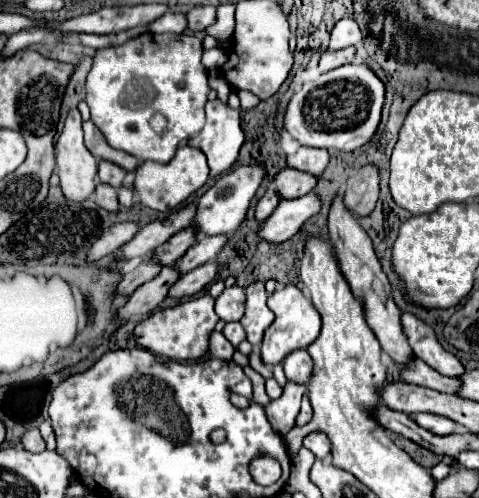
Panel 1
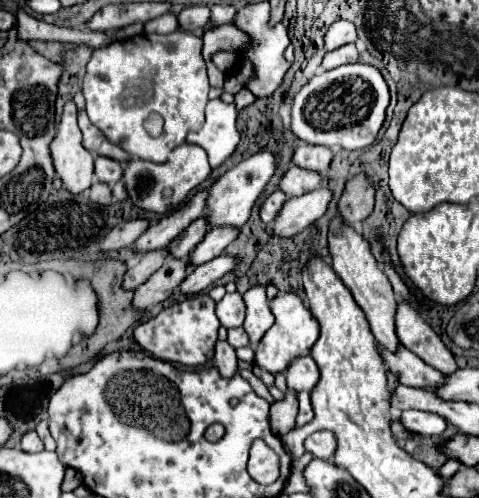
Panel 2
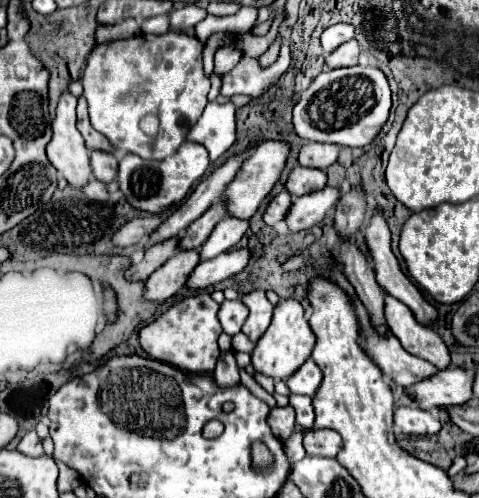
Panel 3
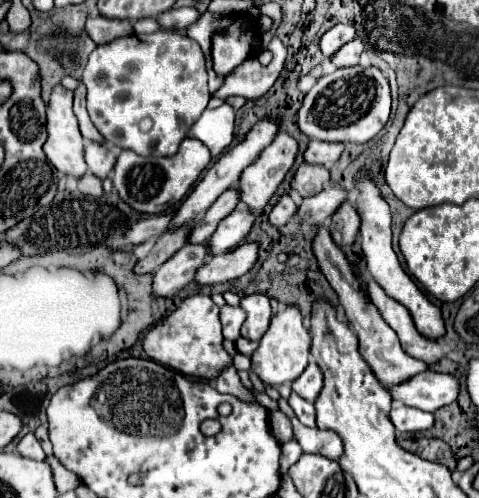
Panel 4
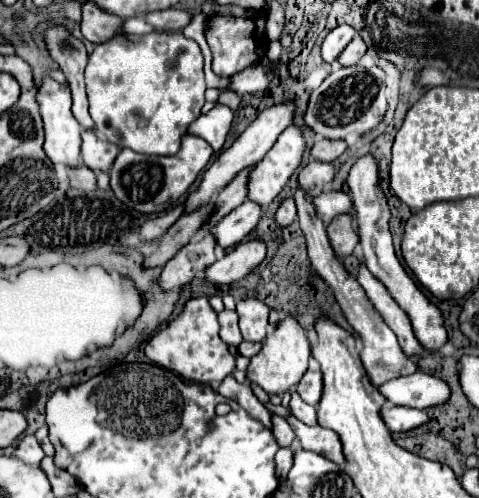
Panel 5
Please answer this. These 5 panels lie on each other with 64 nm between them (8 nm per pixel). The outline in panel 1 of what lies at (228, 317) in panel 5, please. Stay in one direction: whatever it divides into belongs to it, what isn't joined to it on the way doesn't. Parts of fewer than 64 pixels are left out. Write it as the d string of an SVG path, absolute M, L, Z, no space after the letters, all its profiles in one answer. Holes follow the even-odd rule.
M238 286L226 288L218 298L216 298L216 314L220 316L220 320L228 322L238 322L244 316L244 290Z

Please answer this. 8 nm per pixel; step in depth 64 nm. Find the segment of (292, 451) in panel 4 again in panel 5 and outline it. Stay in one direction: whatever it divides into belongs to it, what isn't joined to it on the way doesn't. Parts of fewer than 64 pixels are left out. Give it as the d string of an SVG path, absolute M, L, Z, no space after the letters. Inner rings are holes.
M292 448L278 450L278 454L276 454L276 478L284 480L290 466L292 466Z

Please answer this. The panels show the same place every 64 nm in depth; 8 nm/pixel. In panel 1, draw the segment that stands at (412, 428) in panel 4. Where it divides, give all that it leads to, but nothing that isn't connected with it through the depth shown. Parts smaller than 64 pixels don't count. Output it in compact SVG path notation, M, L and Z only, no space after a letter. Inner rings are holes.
M412 414L410 418L412 418L418 426L426 428L426 430L432 432L432 434L444 436L444 434L454 434L454 432L458 432L458 426L456 426L452 420L444 418L444 416L436 416L436 414Z

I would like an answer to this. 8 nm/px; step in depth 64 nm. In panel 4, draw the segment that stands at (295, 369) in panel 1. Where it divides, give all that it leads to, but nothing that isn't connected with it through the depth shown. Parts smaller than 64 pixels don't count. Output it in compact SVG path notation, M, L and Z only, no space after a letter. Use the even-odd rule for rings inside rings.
M310 362L302 376L292 384L292 390L308 402L314 402L322 390L322 372L316 362Z

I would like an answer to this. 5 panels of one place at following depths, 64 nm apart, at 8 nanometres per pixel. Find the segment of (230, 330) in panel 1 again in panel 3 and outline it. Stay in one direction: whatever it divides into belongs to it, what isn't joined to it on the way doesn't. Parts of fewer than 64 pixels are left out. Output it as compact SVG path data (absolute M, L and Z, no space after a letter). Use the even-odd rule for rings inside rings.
M240 332L238 336L234 336L234 338L232 338L232 348L234 348L236 352L248 352L248 354L250 354L250 352L254 350L254 346L256 346L256 344L254 344L254 342L250 342L250 340L248 340L248 336L244 336L242 332Z

